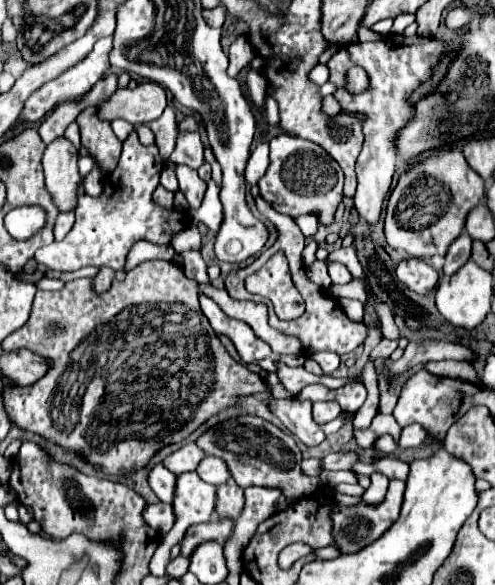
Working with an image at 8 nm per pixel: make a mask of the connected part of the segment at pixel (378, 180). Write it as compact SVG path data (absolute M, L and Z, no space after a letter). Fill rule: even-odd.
M387 35L375 43L349 43L341 47L329 61L329 81L337 87L335 99L343 105L341 109L347 113L363 113L365 115L365 145L357 159L357 193L355 193L355 209L361 219L369 225L375 225L381 217L385 197L389 195L389 187L395 173L395 137L403 123L413 115L413 107L407 101L411 91L431 75L431 67L443 53L445 45L435 41L433 37L403 37L403 35ZM349 65L361 65L369 73L369 89L361 95L349 95L343 89L341 73L349 69Z

